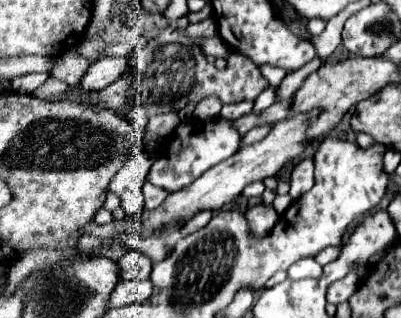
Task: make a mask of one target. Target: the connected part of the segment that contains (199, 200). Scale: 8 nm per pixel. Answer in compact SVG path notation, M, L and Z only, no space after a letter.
M312 111L310 115L304 115L304 117L288 117L284 121L278 121L272 127L272 131L260 143L254 143L254 145L240 149L232 157L220 161L220 165L208 169L190 187L184 187L176 193L170 193L168 199L162 203L162 207L158 207L154 211L146 211L144 213L144 227L154 231L156 225L164 225L166 219L172 221L172 217L180 217L180 213L192 213L192 209L218 211L224 205L228 205L230 201L234 201L242 193L242 189L246 185L250 185L252 181L262 181L266 177L274 177L284 167L284 163L288 163L290 159L294 159L296 155L300 155L306 149L306 143L304 143L306 133L304 131L308 127L308 119L316 113L318 111Z

